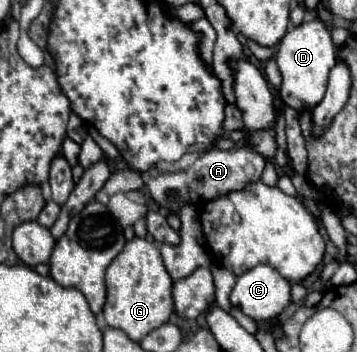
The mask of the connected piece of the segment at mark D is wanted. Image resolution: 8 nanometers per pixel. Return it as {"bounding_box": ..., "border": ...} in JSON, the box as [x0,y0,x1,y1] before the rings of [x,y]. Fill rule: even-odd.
{"bounding_box":[275,20,335,112],"border":[[[321,20],[303,22],[301,26],[287,30],[287,34],[279,44],[275,60],[283,76],[283,84],[281,84],[283,102],[297,112],[311,110],[323,100],[327,90],[329,70],[335,66],[335,46],[331,40],[331,32]]]}

